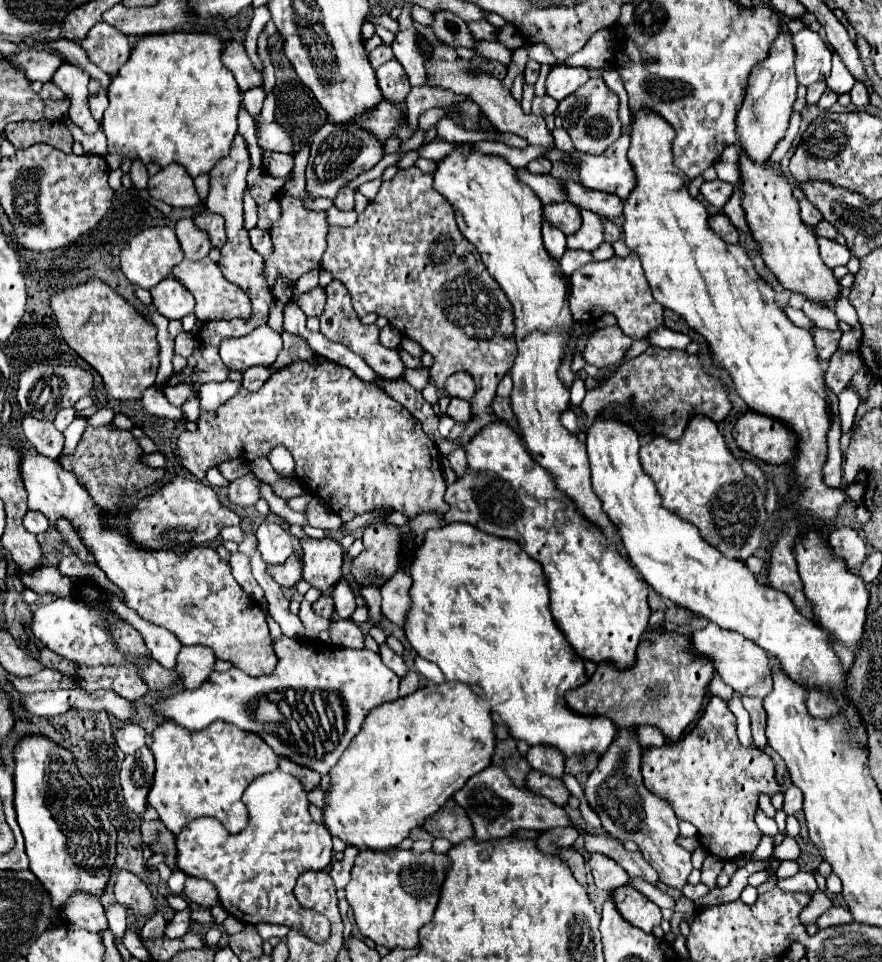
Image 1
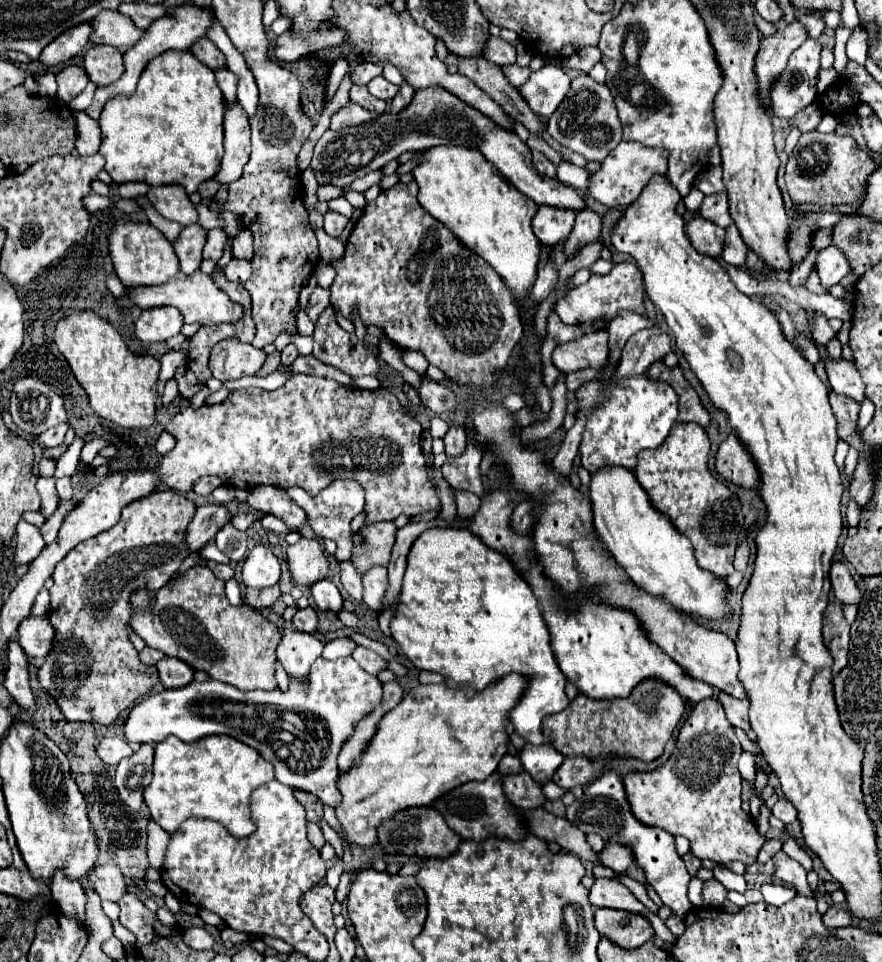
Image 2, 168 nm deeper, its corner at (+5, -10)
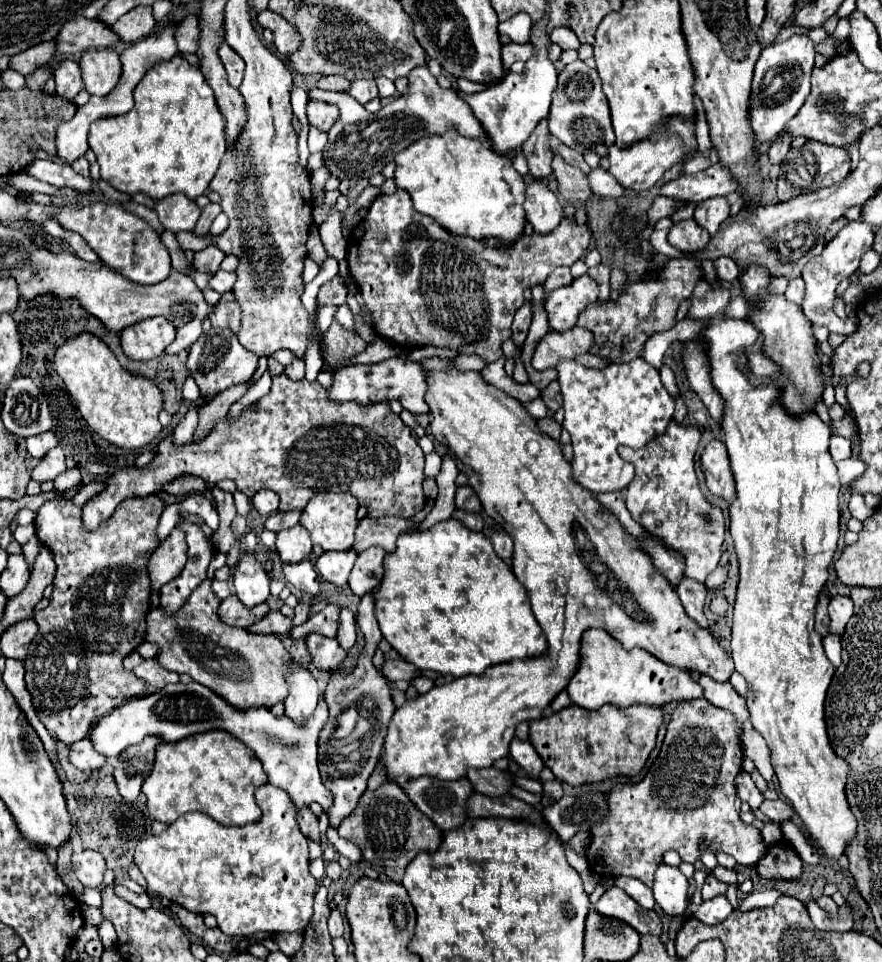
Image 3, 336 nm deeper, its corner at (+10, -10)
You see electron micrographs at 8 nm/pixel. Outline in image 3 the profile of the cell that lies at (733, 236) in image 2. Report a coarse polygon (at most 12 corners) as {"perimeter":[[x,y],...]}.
{"perimeter":[[721,257],[715,261],[715,271],[723,281],[739,277],[737,263]]}

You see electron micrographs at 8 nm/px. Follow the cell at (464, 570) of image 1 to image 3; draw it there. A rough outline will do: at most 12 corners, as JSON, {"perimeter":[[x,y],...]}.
{"perimeter":[[455,519],[401,535],[391,647],[463,677],[547,653],[525,587]]}

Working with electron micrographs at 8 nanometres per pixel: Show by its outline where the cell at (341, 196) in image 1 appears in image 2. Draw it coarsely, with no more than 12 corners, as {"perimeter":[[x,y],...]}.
{"perimeter":[[340,213],[324,215],[324,231],[330,237],[340,237],[348,219]]}

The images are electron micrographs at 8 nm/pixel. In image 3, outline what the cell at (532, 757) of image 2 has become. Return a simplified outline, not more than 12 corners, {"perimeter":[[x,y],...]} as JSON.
{"perimeter":[[513,739],[511,757],[529,777],[545,767],[529,741]]}

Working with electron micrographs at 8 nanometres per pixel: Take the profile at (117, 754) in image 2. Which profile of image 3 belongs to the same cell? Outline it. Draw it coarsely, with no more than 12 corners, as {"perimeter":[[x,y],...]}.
{"perimeter":[[89,737],[71,745],[69,761],[77,769],[101,769],[107,759],[93,751]]}

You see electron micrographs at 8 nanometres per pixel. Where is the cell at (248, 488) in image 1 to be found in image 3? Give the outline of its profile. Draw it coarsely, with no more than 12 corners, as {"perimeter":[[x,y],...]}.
{"perimeter":[[175,527],[149,561],[153,591],[187,563],[185,531]]}

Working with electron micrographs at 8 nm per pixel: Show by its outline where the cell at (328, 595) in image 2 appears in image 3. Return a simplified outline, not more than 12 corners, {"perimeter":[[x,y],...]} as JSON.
{"perimeter":[[311,563],[283,565],[283,575],[299,591],[315,597],[321,591]]}

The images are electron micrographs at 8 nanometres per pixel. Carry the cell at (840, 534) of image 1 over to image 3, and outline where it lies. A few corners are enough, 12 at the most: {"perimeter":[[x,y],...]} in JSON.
{"perimeter":[[833,595],[829,603],[831,633],[843,633],[853,615],[847,595]]}

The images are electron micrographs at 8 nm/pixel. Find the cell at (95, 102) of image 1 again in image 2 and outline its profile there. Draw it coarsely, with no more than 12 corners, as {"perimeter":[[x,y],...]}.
{"perimeter":[[178,5],[124,53],[126,73],[96,89],[86,115],[98,121],[110,97],[130,97],[148,61],[188,51],[212,11]]}

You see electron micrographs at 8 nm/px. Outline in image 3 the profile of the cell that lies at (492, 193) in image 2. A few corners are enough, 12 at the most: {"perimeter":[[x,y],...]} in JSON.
{"perimeter":[[451,129],[397,153],[397,187],[447,231],[513,245],[525,181]]}

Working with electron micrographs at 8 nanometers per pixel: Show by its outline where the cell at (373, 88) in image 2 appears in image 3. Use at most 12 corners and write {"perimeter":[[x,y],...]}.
{"perimeter":[[375,79],[353,81],[349,95],[361,105],[379,97]]}

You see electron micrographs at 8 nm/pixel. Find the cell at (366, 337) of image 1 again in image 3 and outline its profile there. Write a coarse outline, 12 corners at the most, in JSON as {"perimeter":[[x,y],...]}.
{"perimeter":[[339,323],[321,335],[325,363],[341,369],[367,347]]}

